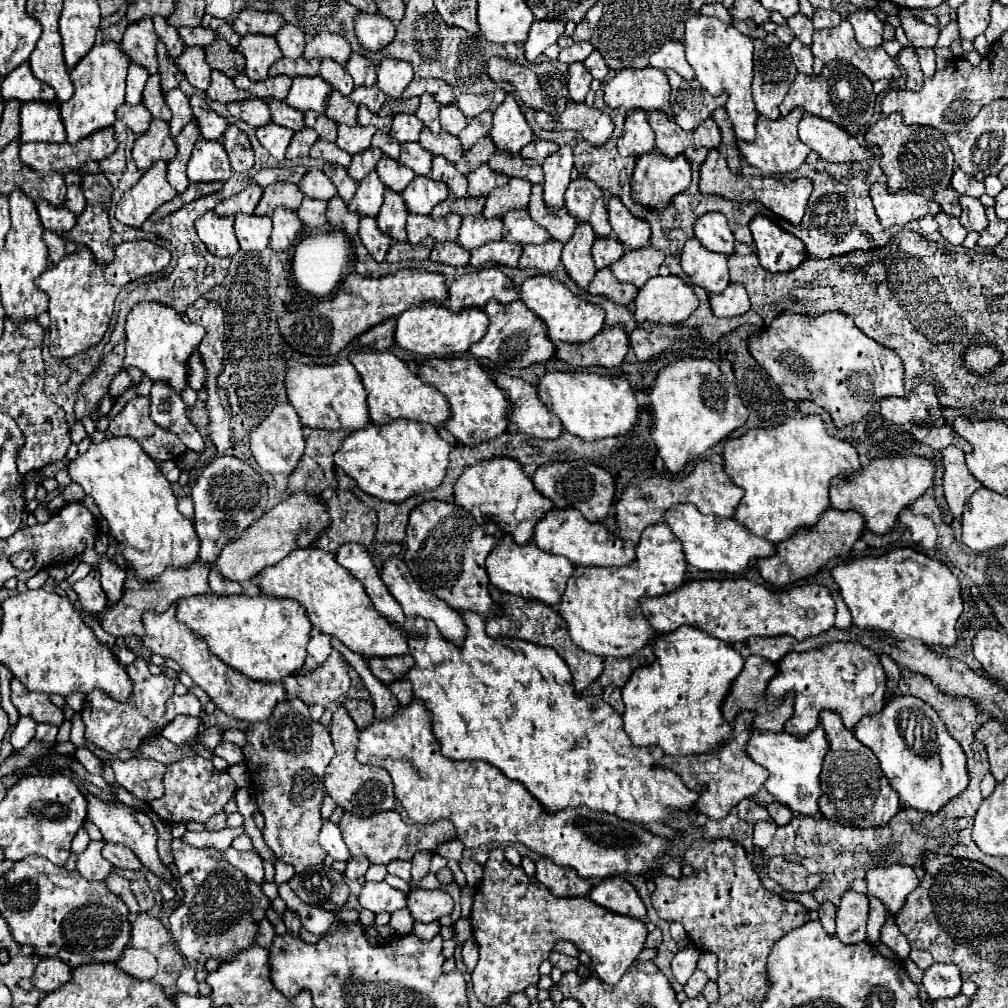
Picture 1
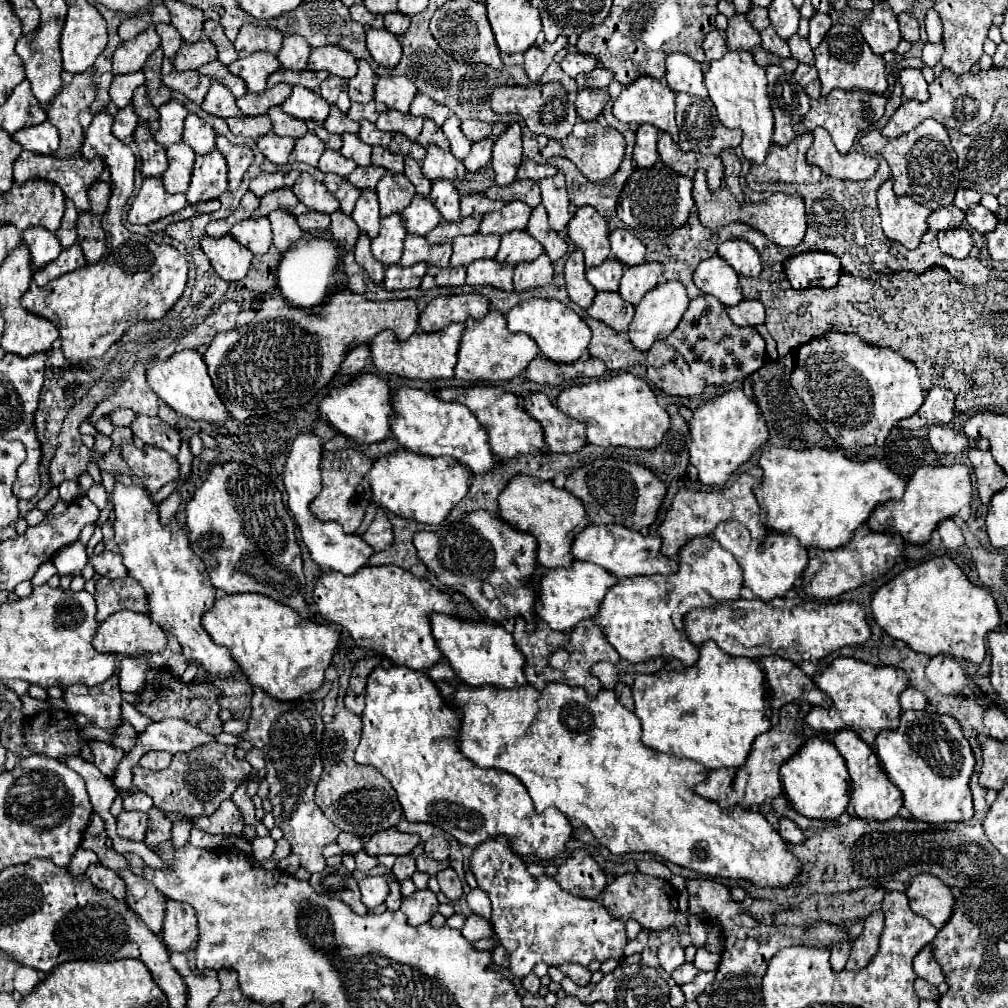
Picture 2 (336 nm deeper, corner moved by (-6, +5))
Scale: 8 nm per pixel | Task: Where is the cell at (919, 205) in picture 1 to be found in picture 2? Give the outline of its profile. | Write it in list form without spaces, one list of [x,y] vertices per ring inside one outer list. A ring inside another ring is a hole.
[[[891,178],[877,190],[877,204],[885,236],[901,242],[905,248],[917,248],[921,236],[927,232],[927,216],[931,214],[931,208],[913,202],[909,196],[897,196]]]

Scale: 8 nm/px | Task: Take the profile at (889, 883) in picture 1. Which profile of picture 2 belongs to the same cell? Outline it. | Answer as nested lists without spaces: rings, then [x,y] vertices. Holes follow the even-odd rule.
[[[919,874],[913,876],[907,884],[907,898],[911,910],[923,918],[927,918],[935,928],[941,928],[951,916],[953,894],[951,890],[939,882],[937,876]]]

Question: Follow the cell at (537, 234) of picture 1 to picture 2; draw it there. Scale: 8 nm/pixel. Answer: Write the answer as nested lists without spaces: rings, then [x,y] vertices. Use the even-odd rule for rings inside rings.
[[[515,230],[507,232],[507,236],[501,236],[501,248],[495,256],[499,262],[509,262],[509,264],[519,264],[519,262],[529,262],[535,260],[537,256],[543,254],[543,246],[527,234],[527,230]]]

